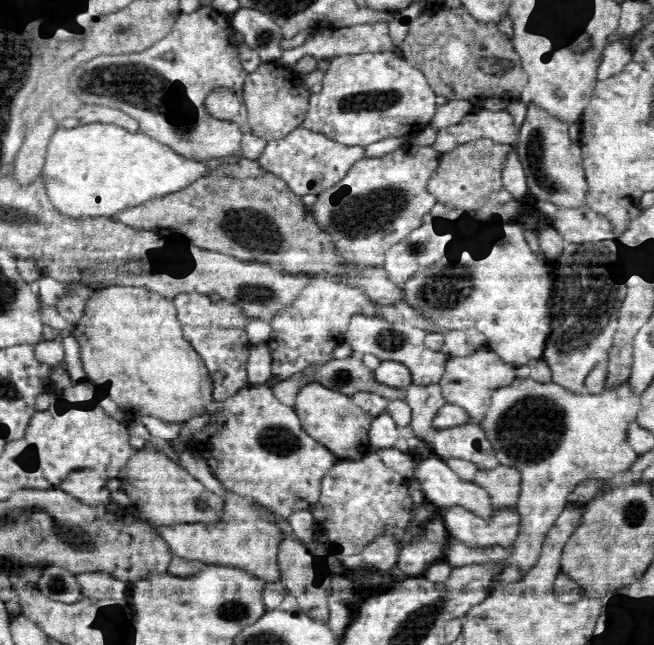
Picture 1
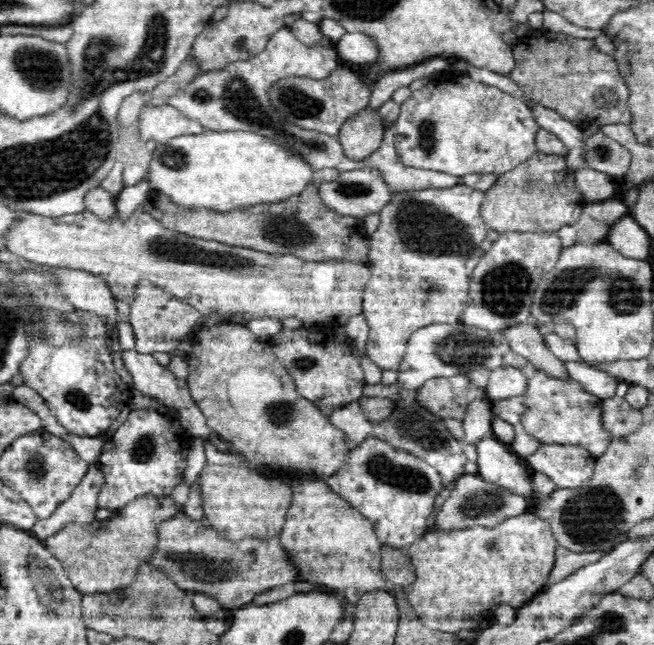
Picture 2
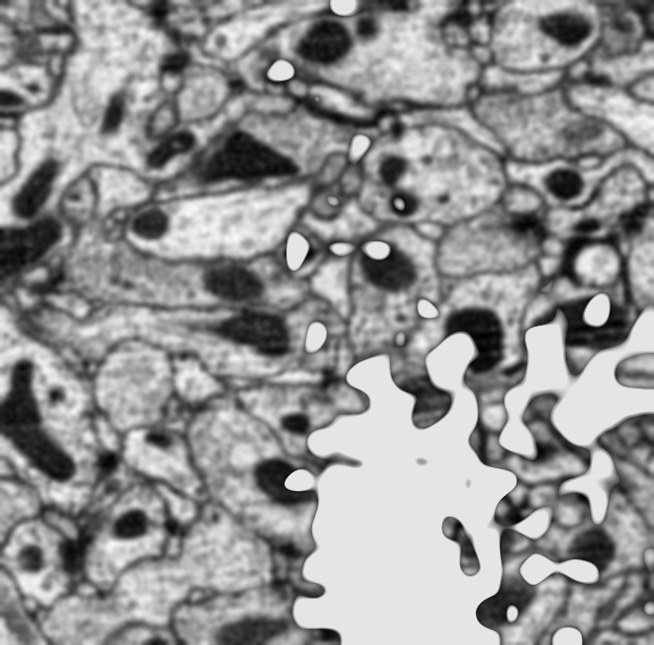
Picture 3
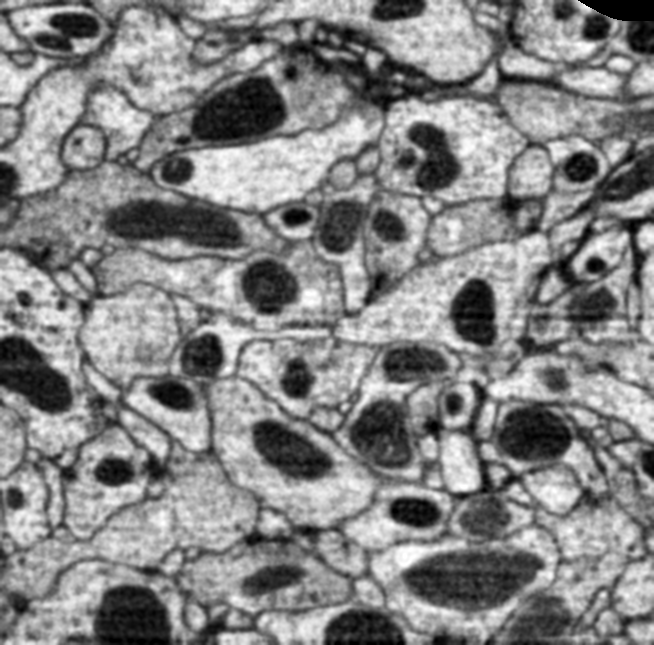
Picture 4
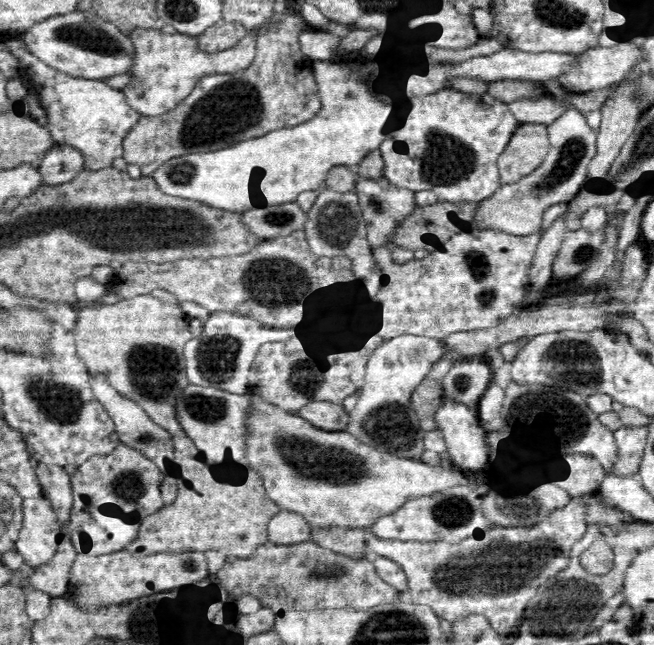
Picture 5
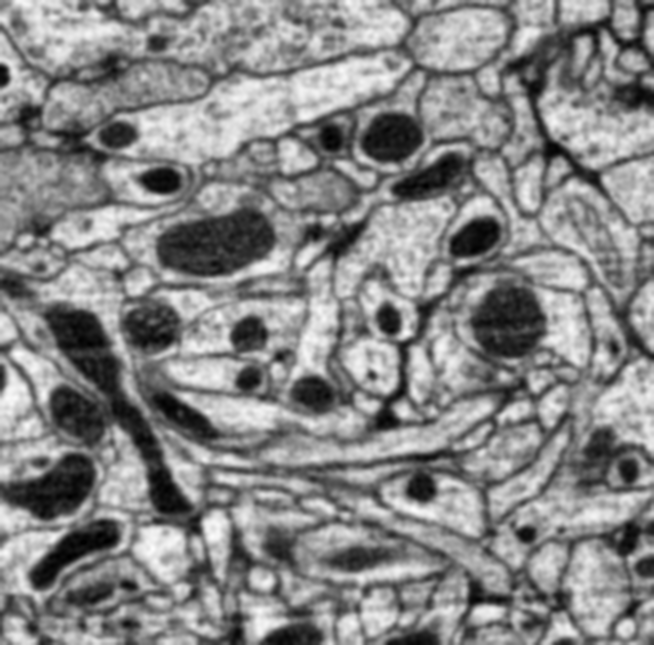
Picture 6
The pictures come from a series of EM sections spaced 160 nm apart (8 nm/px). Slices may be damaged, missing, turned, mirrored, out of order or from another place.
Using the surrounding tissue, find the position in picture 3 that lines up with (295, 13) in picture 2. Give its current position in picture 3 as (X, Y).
(249, 75)

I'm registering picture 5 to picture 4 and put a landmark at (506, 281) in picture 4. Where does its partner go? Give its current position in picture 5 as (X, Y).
(509, 270)

